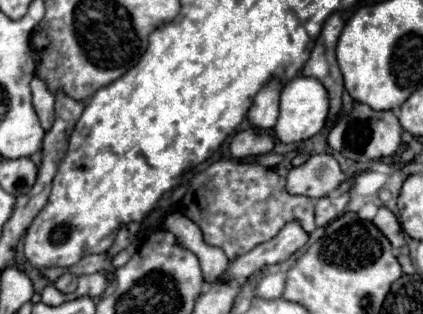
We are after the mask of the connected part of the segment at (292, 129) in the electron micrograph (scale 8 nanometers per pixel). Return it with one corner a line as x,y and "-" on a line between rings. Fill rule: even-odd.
296,76
282,88
280,116
274,126
274,136
284,144
304,142
324,128
326,118
328,118
328,92
324,92
324,84
320,84
320,80
312,80
312,76

